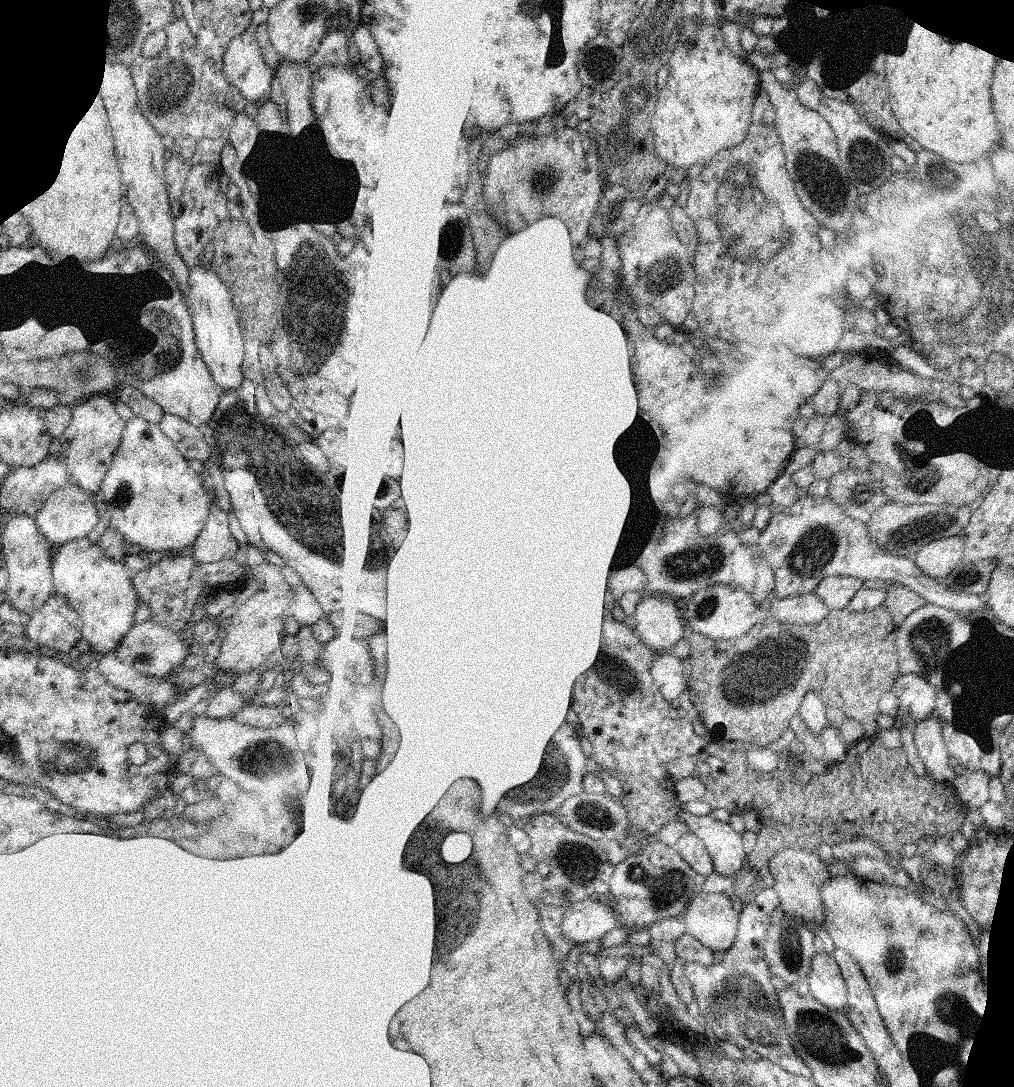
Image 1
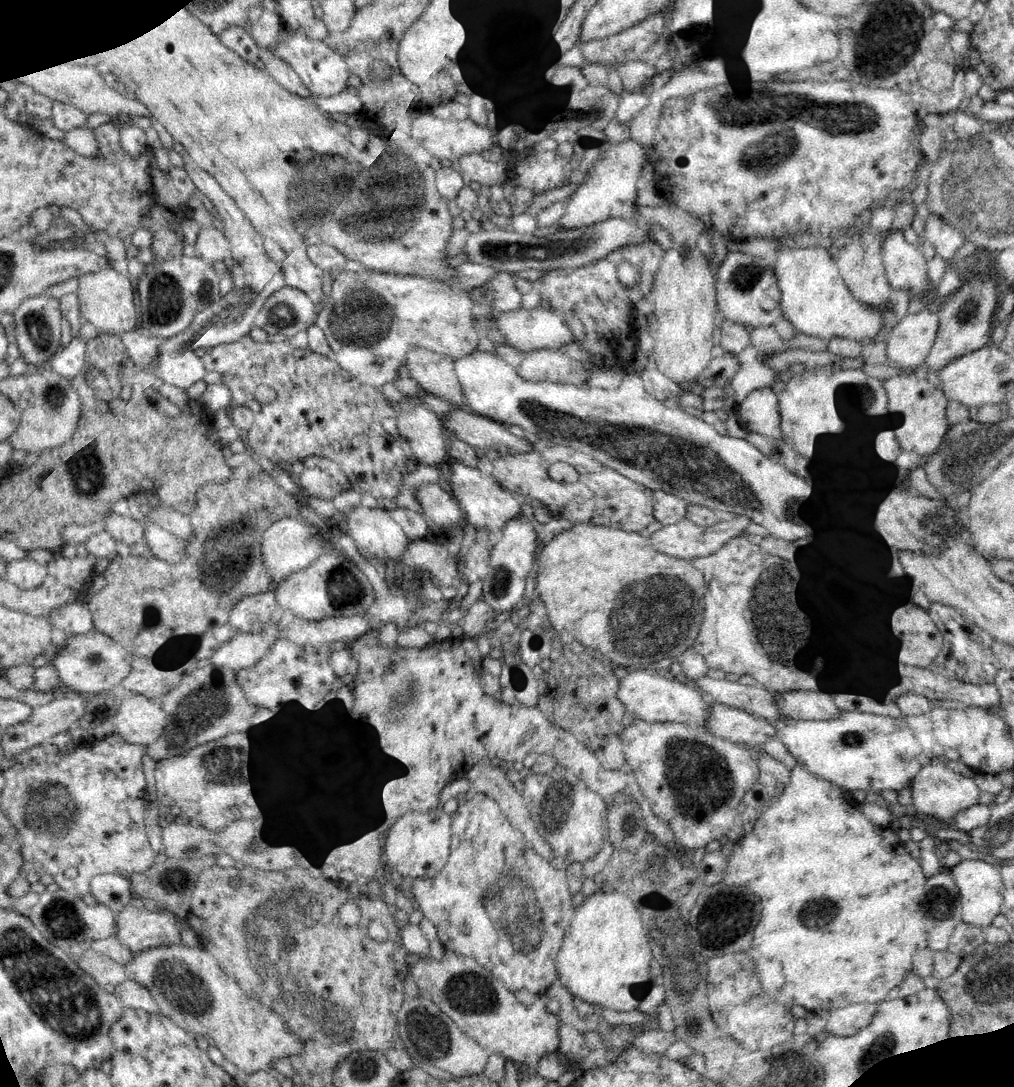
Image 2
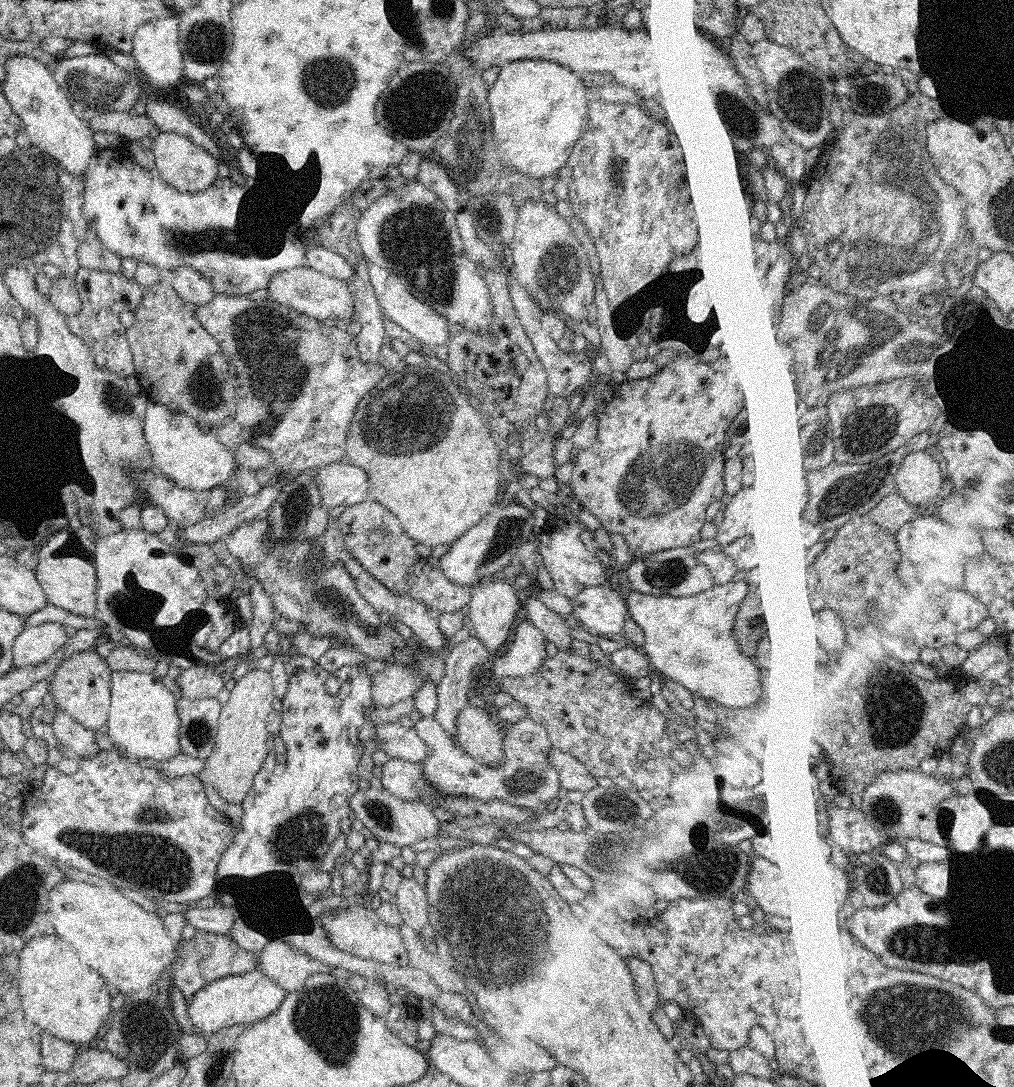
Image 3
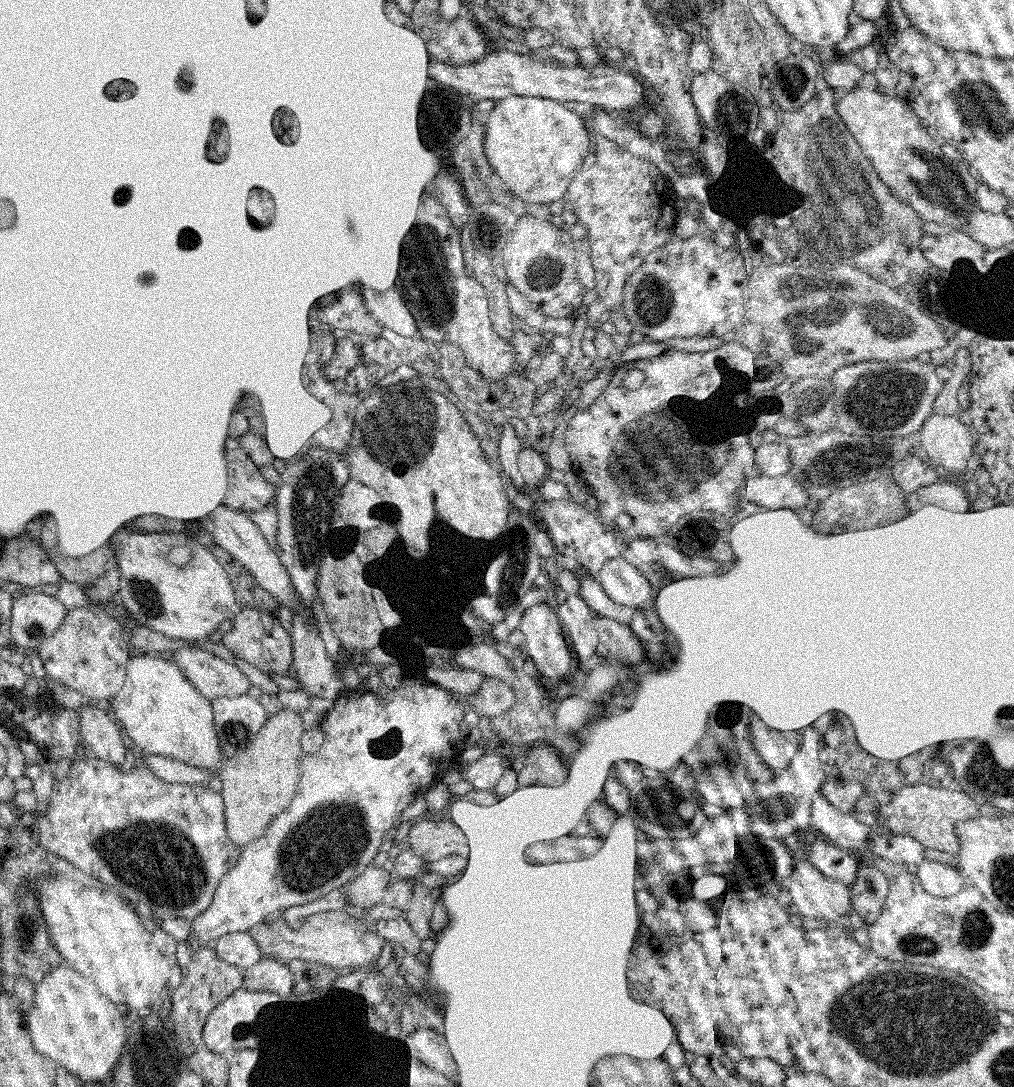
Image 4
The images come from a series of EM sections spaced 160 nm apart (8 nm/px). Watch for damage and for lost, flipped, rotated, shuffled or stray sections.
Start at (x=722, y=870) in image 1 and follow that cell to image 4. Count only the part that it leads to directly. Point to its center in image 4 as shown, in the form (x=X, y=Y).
(x=770, y=744)

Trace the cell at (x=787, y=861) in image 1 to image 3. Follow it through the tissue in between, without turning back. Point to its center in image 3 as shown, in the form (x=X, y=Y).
(x=902, y=803)

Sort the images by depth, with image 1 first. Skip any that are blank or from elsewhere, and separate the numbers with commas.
1, 2, 3, 4

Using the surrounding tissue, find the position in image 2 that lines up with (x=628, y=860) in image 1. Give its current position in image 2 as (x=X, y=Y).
(x=210, y=316)

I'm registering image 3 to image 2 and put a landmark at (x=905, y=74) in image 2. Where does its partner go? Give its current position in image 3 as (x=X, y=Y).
(x=17, y=855)

